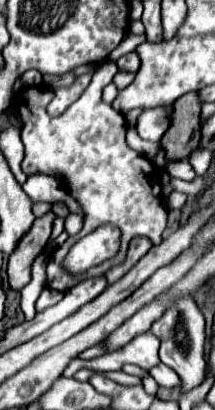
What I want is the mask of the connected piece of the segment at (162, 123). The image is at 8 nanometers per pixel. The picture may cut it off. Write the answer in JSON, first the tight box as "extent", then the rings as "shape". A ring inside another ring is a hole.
{"extent":[136,108,168,142],"shape":[[[148,108],[140,114],[136,130],[140,134],[142,140],[150,140],[150,142],[160,142],[160,138],[164,136],[164,132],[168,130],[168,118],[166,118],[166,110],[160,108]]]}

